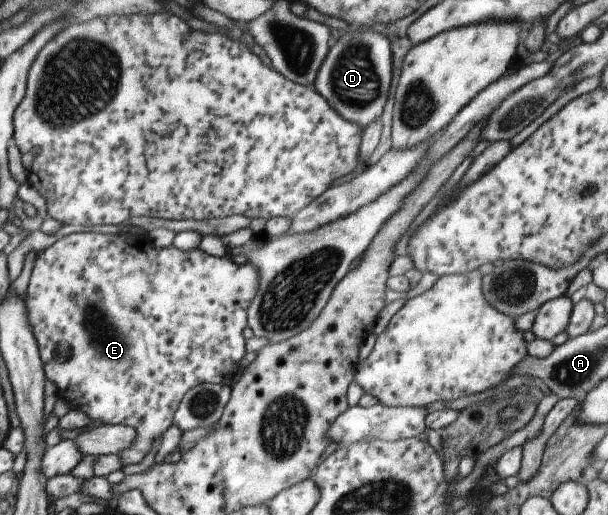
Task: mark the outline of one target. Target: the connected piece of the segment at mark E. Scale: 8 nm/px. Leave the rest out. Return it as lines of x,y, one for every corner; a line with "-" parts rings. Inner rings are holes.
80,232
60,236
54,244
39,253
28,283
24,304
46,378
56,384
59,396
70,404
72,410
85,412
93,421
100,420
106,425
130,425
137,430
135,443
118,454
122,459
123,467
139,463
145,454
149,453
153,438
160,436
173,424
174,413
188,390
204,382
231,385
235,381
234,378
240,371
240,360
246,352
242,330
247,326
248,307
258,292
260,279
260,271
250,261
237,265
229,254
216,257
204,253
199,248
189,251
174,246
155,248
147,236
127,232
116,234

